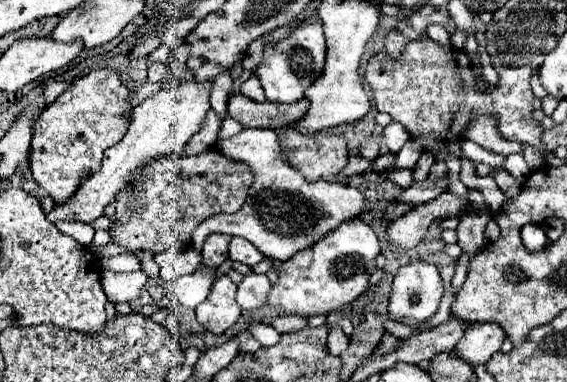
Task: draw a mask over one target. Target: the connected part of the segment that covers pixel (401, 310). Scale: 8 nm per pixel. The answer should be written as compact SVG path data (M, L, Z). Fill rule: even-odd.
M410 262L406 266L402 266L398 270L398 274L394 276L394 284L392 284L392 294L390 294L390 306L388 306L388 314L390 318L396 320L412 320L412 322L426 322L430 316L436 314L440 298L442 298L442 278L438 274L438 268L434 264L426 264L426 262Z

